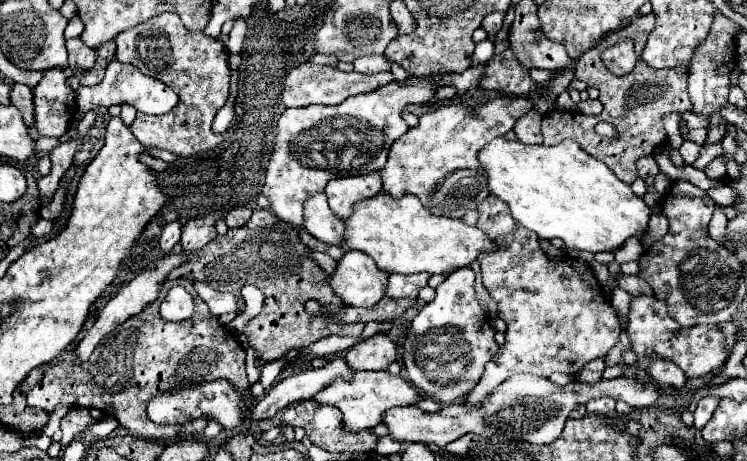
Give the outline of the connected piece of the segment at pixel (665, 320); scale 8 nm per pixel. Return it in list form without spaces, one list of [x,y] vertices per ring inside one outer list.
[[[639,294],[631,298],[627,334],[631,338],[631,348],[637,354],[637,362],[633,364],[635,372],[647,372],[651,362],[659,358],[677,364],[687,378],[701,378],[719,372],[731,356],[731,350],[725,348],[725,334],[719,326],[697,324],[691,328],[681,328],[675,320],[671,320],[667,304],[655,296]]]

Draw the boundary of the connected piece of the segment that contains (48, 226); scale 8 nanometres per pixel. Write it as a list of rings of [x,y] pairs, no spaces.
[[[39,217],[37,223],[32,226],[31,234],[35,237],[45,237],[52,232],[53,221]]]

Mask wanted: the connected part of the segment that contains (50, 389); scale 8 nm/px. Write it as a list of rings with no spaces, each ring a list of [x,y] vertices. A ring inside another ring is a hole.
[[[169,280],[163,288],[171,288],[175,284],[185,284],[197,302],[195,314],[189,320],[175,324],[159,316],[159,304],[165,298],[165,290],[161,290],[161,296],[155,302],[147,304],[137,316],[131,316],[125,324],[119,326],[119,342],[105,340],[113,350],[113,364],[107,364],[105,368],[63,368],[61,362],[57,362],[53,368],[51,364],[43,380],[39,380],[39,384],[27,392],[27,404],[49,414],[57,406],[97,408],[103,414],[113,416],[123,428],[141,438],[167,440],[177,434],[177,428],[159,426],[147,416],[147,404],[155,396],[217,378],[229,380],[239,392],[247,390],[249,380],[245,374],[245,350],[239,340],[227,328],[223,330],[219,320],[209,312],[207,304],[197,296],[191,280]],[[115,352],[119,354],[117,362]]]

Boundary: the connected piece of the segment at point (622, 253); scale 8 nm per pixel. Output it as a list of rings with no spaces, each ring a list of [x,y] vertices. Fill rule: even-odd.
[[[633,236],[631,240],[627,240],[621,250],[615,254],[615,260],[621,264],[621,262],[629,262],[629,260],[639,260],[643,254],[643,246],[641,242],[637,242],[637,238]]]

